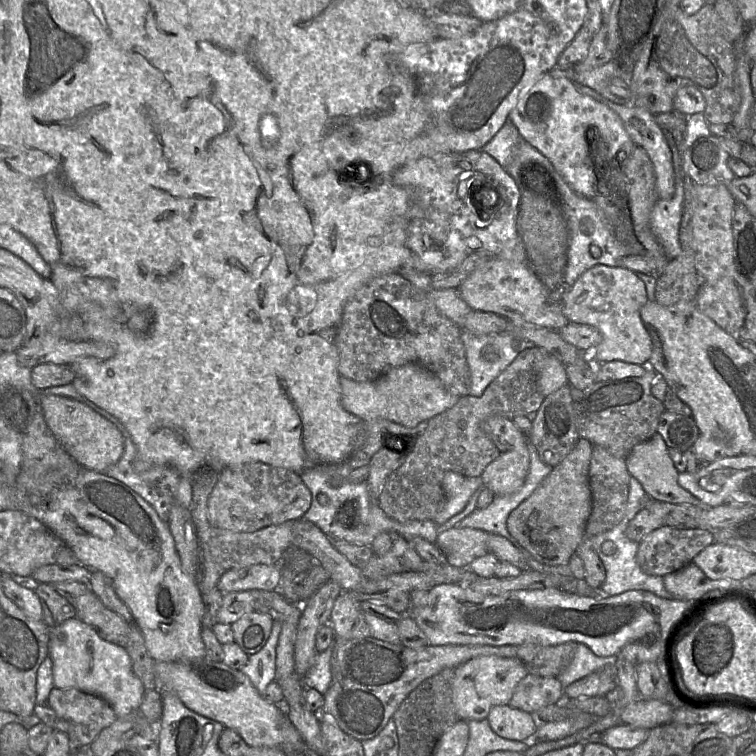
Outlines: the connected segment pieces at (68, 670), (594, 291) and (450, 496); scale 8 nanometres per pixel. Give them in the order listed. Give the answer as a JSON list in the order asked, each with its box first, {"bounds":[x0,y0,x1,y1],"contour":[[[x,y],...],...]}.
[{"bounds":[48,618,145,717],"contour":[[[70,618],[51,627],[48,657],[52,660],[56,688],[76,688],[96,695],[112,706],[117,717],[139,711],[145,688],[134,672],[126,648],[104,640],[92,626]]]},{"bounds":[562,265,652,365],"contour":[[[597,265],[565,290],[562,305],[570,323],[593,326],[602,334],[602,342],[587,353],[595,364],[619,360],[644,365],[652,354],[652,340],[641,319],[641,309],[648,301],[646,286],[636,273],[623,267]]]},{"bounds":[433,472,483,524],"contour":[[[448,472],[443,479],[443,490],[446,502],[433,521],[443,524],[460,513],[474,495],[478,495],[483,487],[481,476],[465,477],[461,474]]]}]

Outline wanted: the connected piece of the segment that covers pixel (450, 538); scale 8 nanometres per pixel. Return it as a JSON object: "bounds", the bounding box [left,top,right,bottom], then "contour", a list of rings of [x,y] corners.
{"bounds":[434,528,489,568],"contour":[[[449,528],[441,532],[434,543],[451,566],[468,568],[478,557],[489,553],[487,532],[471,528]]]}

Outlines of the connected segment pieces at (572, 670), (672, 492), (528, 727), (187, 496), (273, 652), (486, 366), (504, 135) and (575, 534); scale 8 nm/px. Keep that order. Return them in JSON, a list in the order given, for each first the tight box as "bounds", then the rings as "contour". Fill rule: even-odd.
[{"bounds":[557,643,614,687],"contour":[[[577,643],[573,659],[557,678],[566,687],[612,663],[614,664],[614,656],[598,656],[586,645]]]},{"bounds":[626,432,707,507],"contour":[[[658,432],[648,440],[637,444],[631,450],[626,458],[626,465],[630,475],[641,483],[650,499],[673,504],[692,504],[707,507],[679,484],[679,471],[669,455],[668,446]]]},{"bounds":[487,704,539,741],"contour":[[[510,704],[494,706],[487,720],[496,734],[515,741],[531,740],[539,725],[534,714],[517,709]]]},{"bounds":[39,384,193,523],"contour":[[[72,384],[47,388],[39,391],[41,391],[39,392],[39,398],[40,395],[42,394],[56,395],[56,396],[76,399],[82,403],[86,403],[94,411],[101,414],[103,417],[109,419],[119,428],[119,430],[122,432],[125,438],[125,449],[124,449],[123,456],[118,461],[118,463],[106,469],[102,474],[120,481],[121,483],[129,487],[131,490],[136,492],[139,496],[141,496],[147,503],[149,503],[155,509],[159,517],[164,522],[168,523],[171,508],[175,503],[179,503],[185,508],[188,508],[192,504],[193,491],[192,491],[191,479],[187,476],[181,476],[181,474],[171,465],[154,466],[144,472],[137,472],[136,470],[134,470],[133,461],[137,454],[137,448],[133,443],[129,432],[125,429],[123,424],[116,417],[114,417],[106,410],[98,407],[97,405],[88,401],[86,398],[80,395]]]},{"bounds":[240,620,281,695],"contour":[[[274,620],[265,645],[255,654],[249,655],[246,665],[240,671],[245,674],[260,695],[272,681],[276,681],[277,645],[281,633],[281,622]]]},{"bounds":[430,289,523,397],"contour":[[[457,289],[430,290],[431,298],[436,307],[448,318],[457,323],[462,329],[462,339],[466,348],[467,362],[471,372],[471,388],[469,395],[481,397],[487,387],[521,354],[520,346],[514,346],[514,340],[523,340],[507,332],[510,321],[506,318],[488,312],[472,309],[461,297]]]},{"bounds":[483,119,523,168],"contour":[[[508,119],[495,136],[483,147],[483,151],[493,157],[503,168],[506,168],[523,139],[513,124]]]},{"bounds":[508,438,593,566],"contour":[[[580,438],[574,449],[552,469],[534,492],[508,516],[509,534],[532,558],[549,566],[567,565],[571,555],[585,538],[587,521],[592,512],[589,466],[593,444]]]}]

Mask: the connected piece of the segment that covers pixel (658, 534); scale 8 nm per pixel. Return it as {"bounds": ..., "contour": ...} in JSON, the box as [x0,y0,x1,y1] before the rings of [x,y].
{"bounds":[637,524,715,577],"contour":[[[664,524],[640,542],[637,560],[647,574],[663,577],[691,563],[697,554],[715,541],[714,536],[714,533],[701,528],[675,528]]]}

